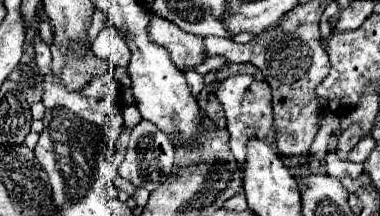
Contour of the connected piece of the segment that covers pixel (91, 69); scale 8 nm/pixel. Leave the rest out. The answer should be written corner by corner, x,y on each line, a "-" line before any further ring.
52,45
50,71
62,81
62,85
66,85
66,89
78,91
78,89
82,89
82,85
90,83
90,79
94,79
102,73
108,73
110,65
106,61
102,61
100,57
94,57
94,53
90,53
90,49
86,49
82,59
80,57
66,59
58,51
58,45

